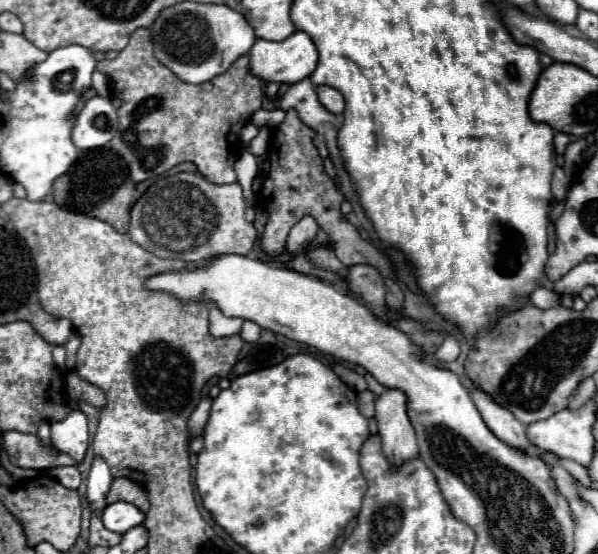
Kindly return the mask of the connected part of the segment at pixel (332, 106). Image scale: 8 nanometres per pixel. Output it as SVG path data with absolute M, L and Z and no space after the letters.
M320 85L320 87L316 87L316 93L318 93L320 103L330 113L342 113L344 111L344 97L342 97L342 93L338 89L328 87L328 85Z

